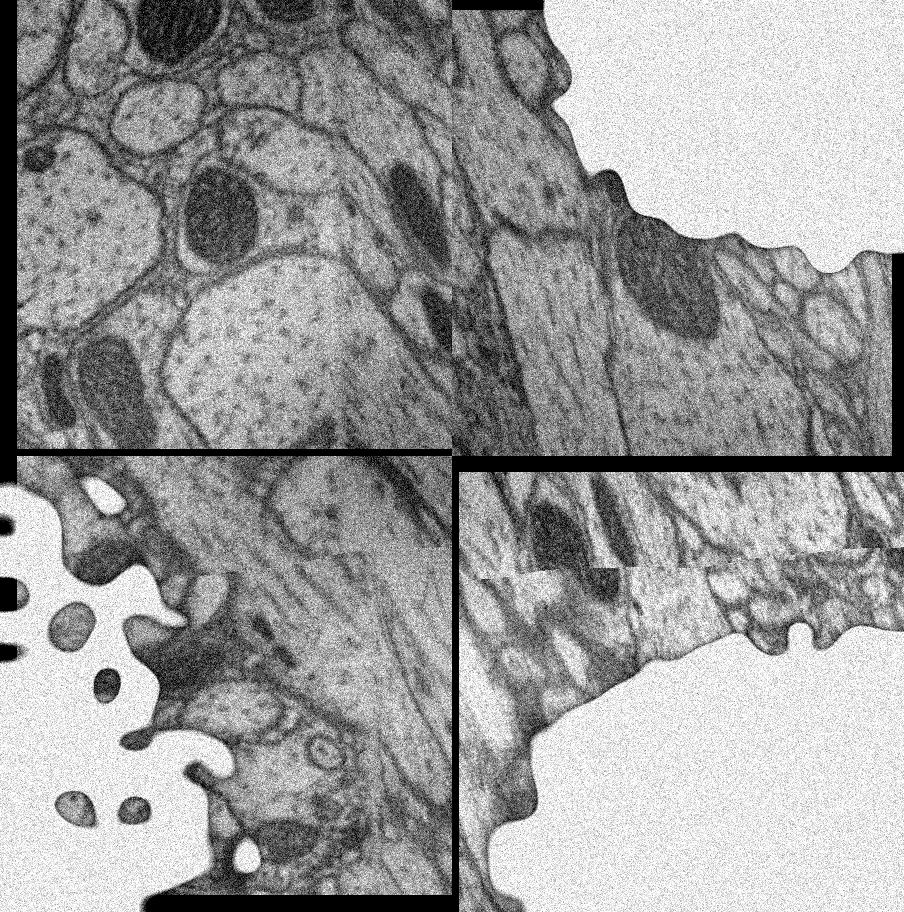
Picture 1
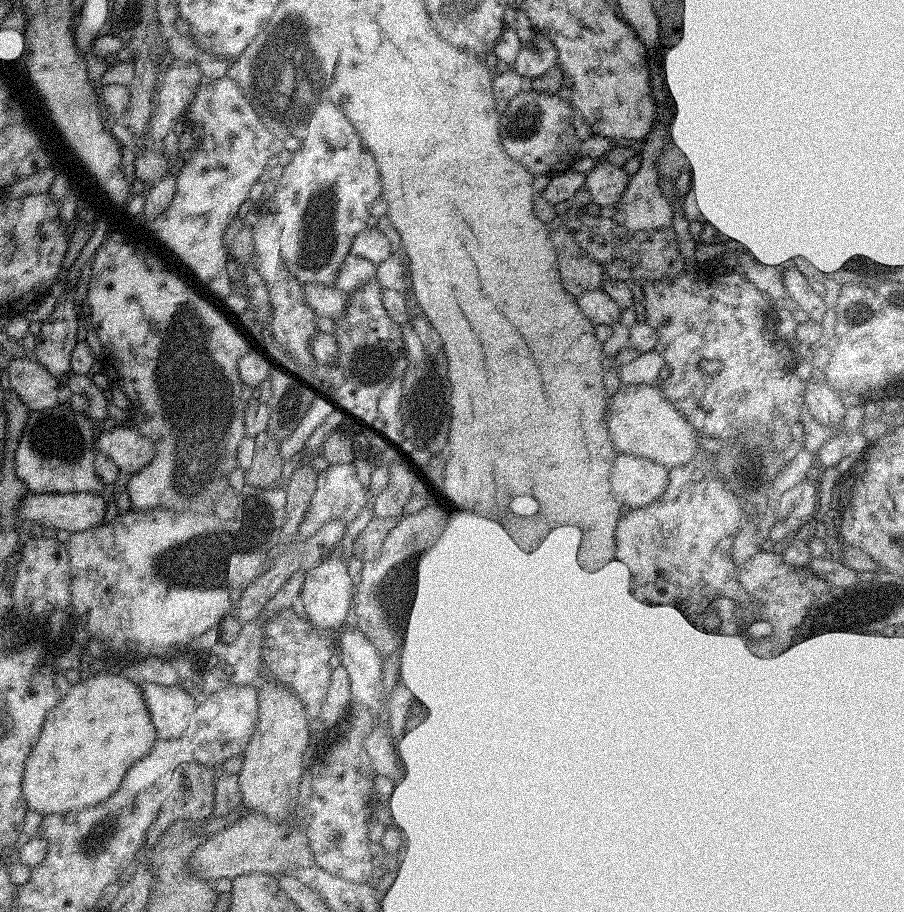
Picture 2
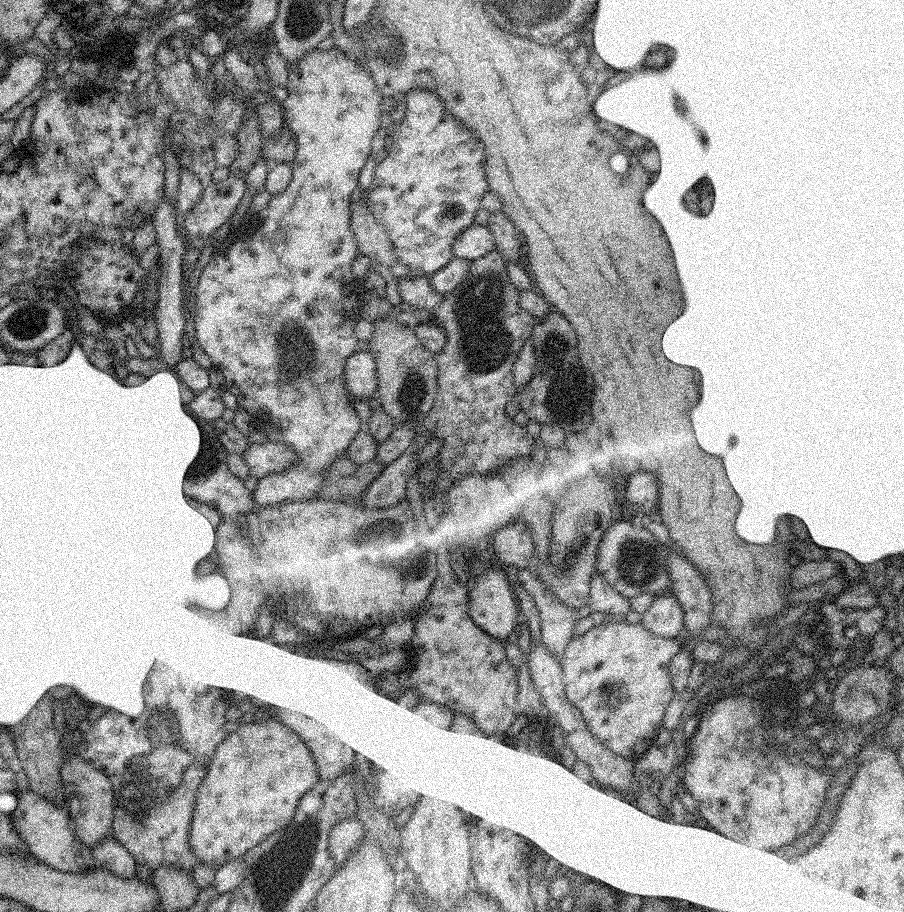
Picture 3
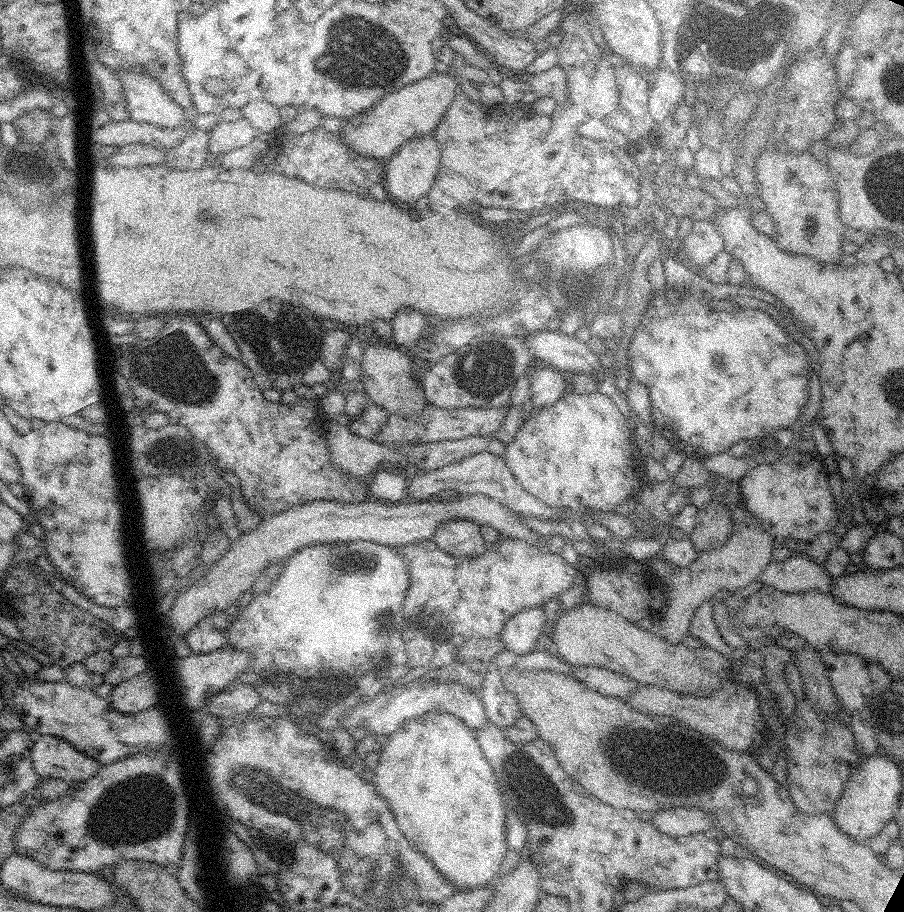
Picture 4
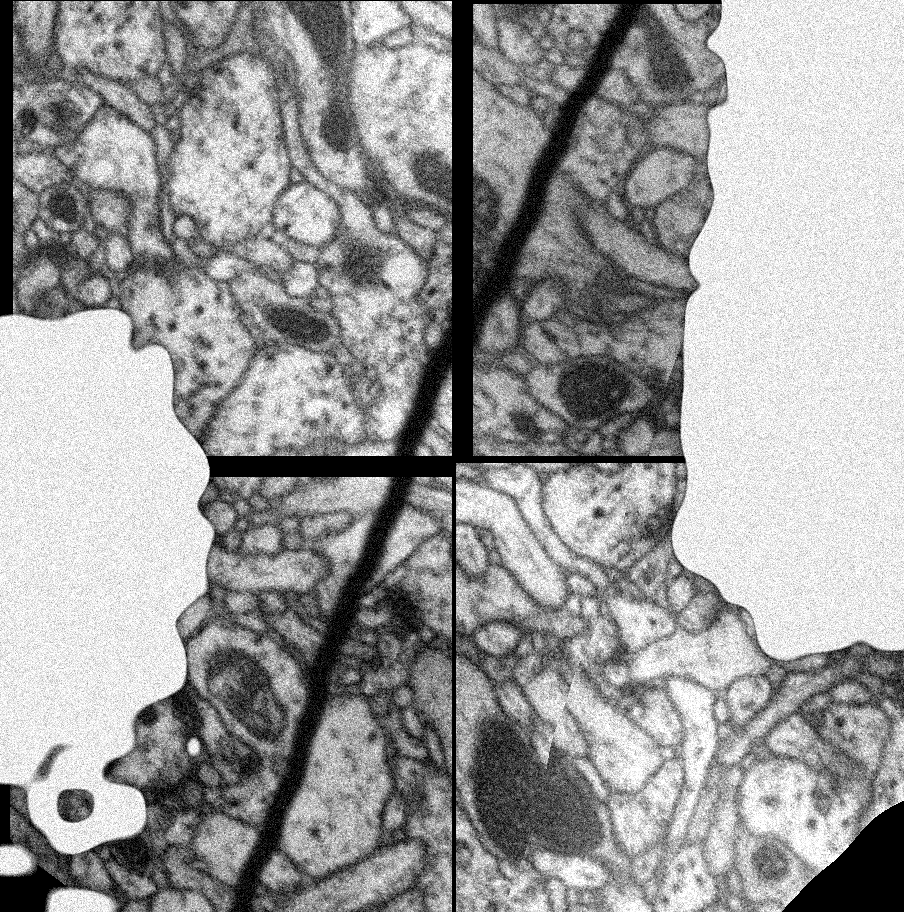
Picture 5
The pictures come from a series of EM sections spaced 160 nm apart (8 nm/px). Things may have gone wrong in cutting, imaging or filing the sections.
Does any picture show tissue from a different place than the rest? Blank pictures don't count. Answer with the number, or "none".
1

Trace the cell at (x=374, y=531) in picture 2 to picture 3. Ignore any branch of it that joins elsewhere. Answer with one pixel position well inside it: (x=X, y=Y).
(x=514, y=546)

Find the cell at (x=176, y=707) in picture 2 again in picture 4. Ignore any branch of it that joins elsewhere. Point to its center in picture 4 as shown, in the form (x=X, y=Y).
(x=384, y=714)

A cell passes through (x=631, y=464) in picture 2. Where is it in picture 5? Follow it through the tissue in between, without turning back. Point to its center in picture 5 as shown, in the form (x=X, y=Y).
(x=664, y=173)

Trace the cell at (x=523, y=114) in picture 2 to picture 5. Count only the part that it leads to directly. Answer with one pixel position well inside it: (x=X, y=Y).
(x=377, y=13)

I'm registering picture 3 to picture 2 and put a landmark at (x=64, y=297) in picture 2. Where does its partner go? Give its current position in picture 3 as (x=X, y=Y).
(x=166, y=316)

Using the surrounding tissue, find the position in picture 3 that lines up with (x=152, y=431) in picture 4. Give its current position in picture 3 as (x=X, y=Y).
(x=417, y=339)

